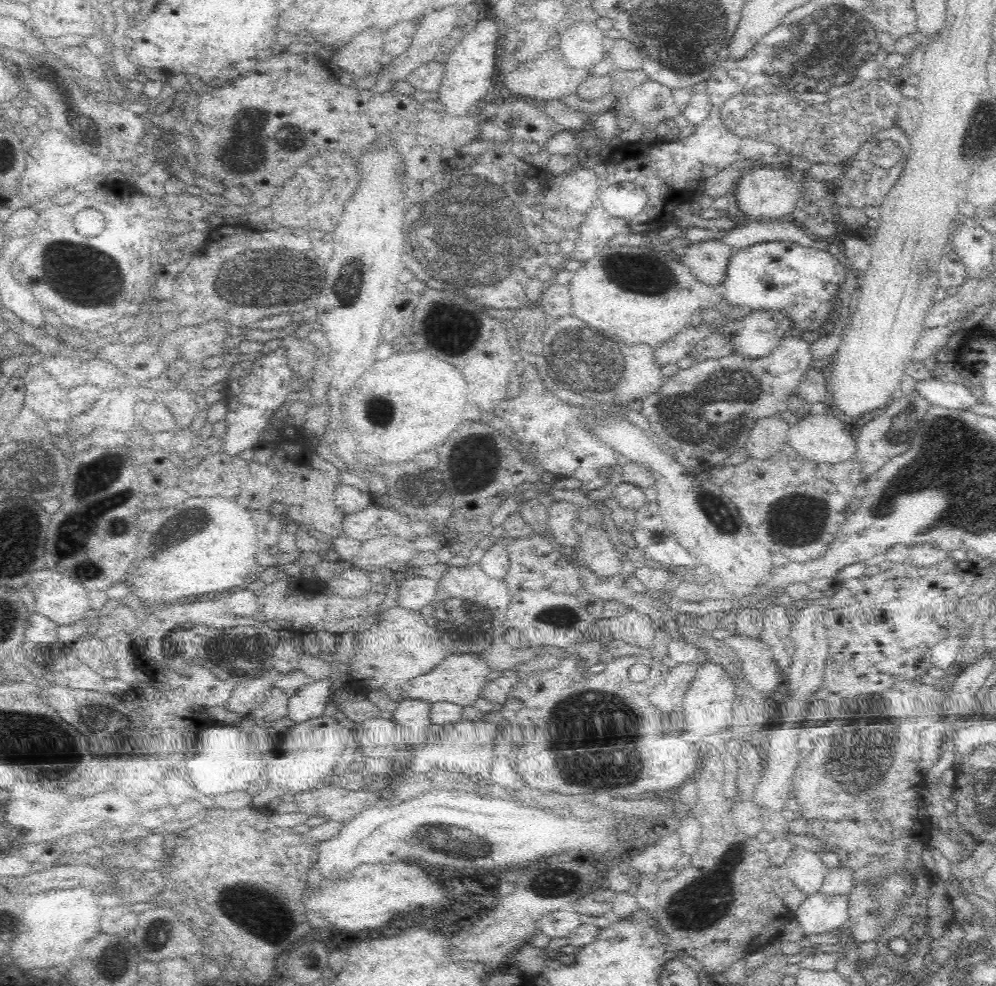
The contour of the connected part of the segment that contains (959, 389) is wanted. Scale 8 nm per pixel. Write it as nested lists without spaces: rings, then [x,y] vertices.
[[[932,375],[921,381],[926,384],[922,384],[917,393],[930,405],[964,411],[973,404],[980,403],[973,395],[973,390],[968,391],[962,385],[962,380],[955,383],[944,382]]]

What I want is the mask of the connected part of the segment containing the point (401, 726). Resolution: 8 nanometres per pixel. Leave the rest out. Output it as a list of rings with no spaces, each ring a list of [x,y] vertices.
[[[400,700],[393,710],[391,721],[397,725],[397,733],[402,740],[415,748],[422,746],[427,740],[431,726],[429,718],[431,704],[421,700]]]

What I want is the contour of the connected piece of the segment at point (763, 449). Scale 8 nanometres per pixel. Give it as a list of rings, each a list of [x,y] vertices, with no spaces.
[[[778,415],[758,420],[745,444],[749,458],[766,461],[778,454],[786,443],[789,428]]]

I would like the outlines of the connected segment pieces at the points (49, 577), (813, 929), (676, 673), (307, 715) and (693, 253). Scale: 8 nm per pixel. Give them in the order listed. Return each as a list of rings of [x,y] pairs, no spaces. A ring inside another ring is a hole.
[[[56,570],[34,572],[26,584],[35,599],[35,612],[58,625],[72,625],[90,609],[87,590]]]
[[[810,895],[799,906],[798,920],[804,937],[813,934],[831,934],[843,925],[848,925],[851,901],[848,895]]]
[[[701,659],[697,662],[688,662],[686,664],[672,665],[672,670],[667,668],[663,674],[666,676],[670,672],[668,678],[660,678],[664,682],[660,682],[652,694],[650,694],[650,702],[656,710],[660,710],[666,716],[676,716],[680,718],[680,714],[676,714],[674,710],[680,710],[680,702],[682,702],[682,694],[686,692],[688,682],[692,682],[696,666],[692,664],[700,664]],[[676,666],[676,670],[674,670]]]
[[[332,680],[313,681],[297,690],[288,700],[287,718],[294,723],[303,723],[324,715],[332,691]]]
[[[717,240],[691,243],[680,263],[686,266],[696,281],[706,287],[719,286],[726,281],[728,262],[734,250]]]

